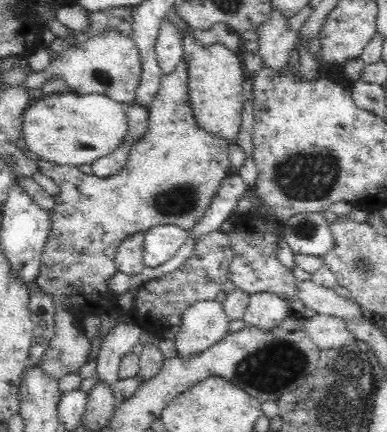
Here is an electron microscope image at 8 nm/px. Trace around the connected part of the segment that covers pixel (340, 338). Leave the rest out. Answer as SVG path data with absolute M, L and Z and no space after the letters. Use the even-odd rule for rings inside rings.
M318 315L315 318L304 319L303 322L310 340L320 350L341 349L357 341L346 322L339 318Z

